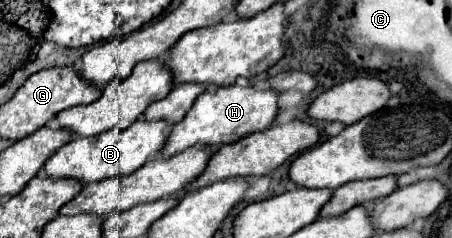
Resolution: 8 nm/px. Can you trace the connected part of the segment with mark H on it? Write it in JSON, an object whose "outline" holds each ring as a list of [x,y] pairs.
{"outline":[[[232,84],[228,88],[206,90],[196,98],[192,108],[184,116],[184,120],[180,120],[178,124],[172,126],[170,136],[168,136],[166,144],[162,146],[160,154],[170,158],[196,144],[214,148],[214,146],[222,146],[222,144],[232,144],[232,142],[240,140],[242,136],[248,136],[250,132],[262,132],[272,124],[272,120],[278,112],[276,98],[278,98],[278,94],[270,92],[270,88],[266,88],[266,90],[252,88],[252,86],[242,88],[238,84]]]}

